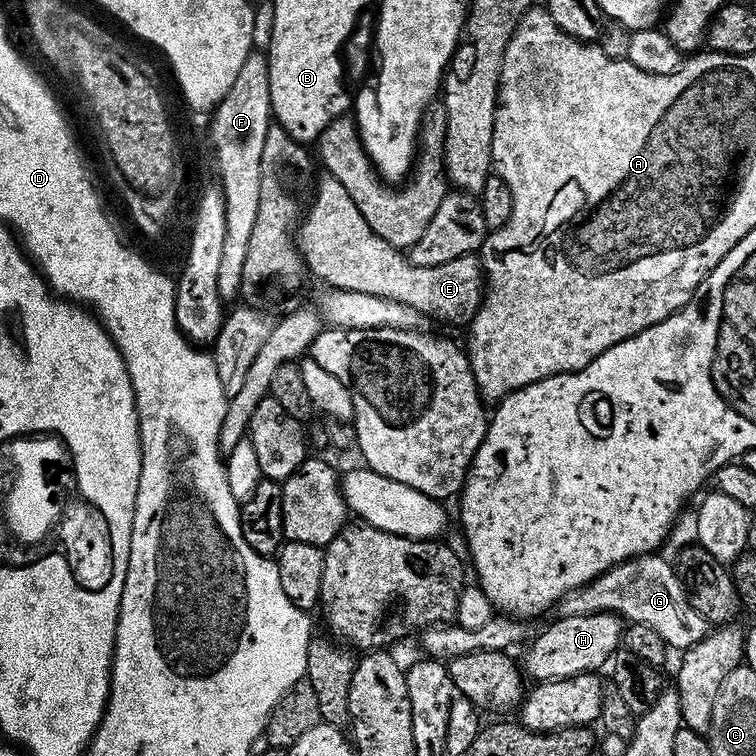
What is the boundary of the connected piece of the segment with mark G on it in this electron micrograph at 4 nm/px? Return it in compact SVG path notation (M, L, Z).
M659 554L636 556L614 565L577 592L569 592L560 601L558 612L560 616L614 612L625 621L650 626L650 630L661 636L672 650L694 646L710 631L708 621L690 606L680 579L676 577L675 567L667 564Z

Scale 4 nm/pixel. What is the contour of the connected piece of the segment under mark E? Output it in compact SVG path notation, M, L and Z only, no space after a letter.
M324 174L314 185L314 195L310 207L298 228L298 247L301 256L307 258L306 268L321 280L321 285L329 288L341 288L358 294L374 294L378 298L386 298L394 302L402 302L402 306L410 306L418 310L425 318L433 316L436 320L445 320L448 324L467 325L480 308L486 291L484 265L480 263L479 255L454 258L454 262L442 262L442 266L418 266L401 249L390 246L358 214L358 206L354 206L354 198L346 194L342 182L338 178Z

